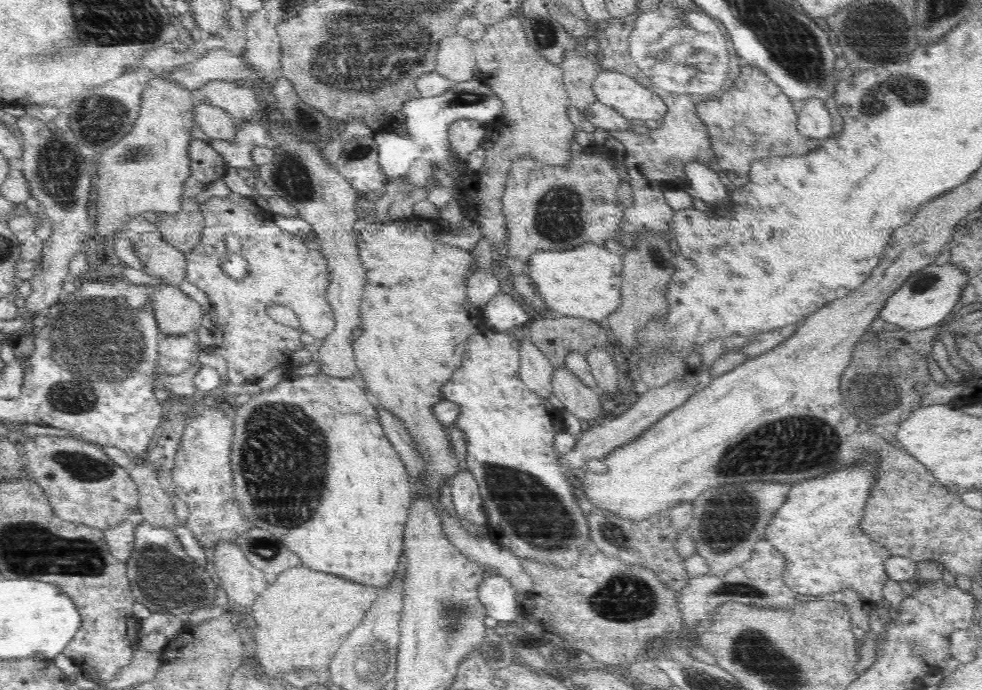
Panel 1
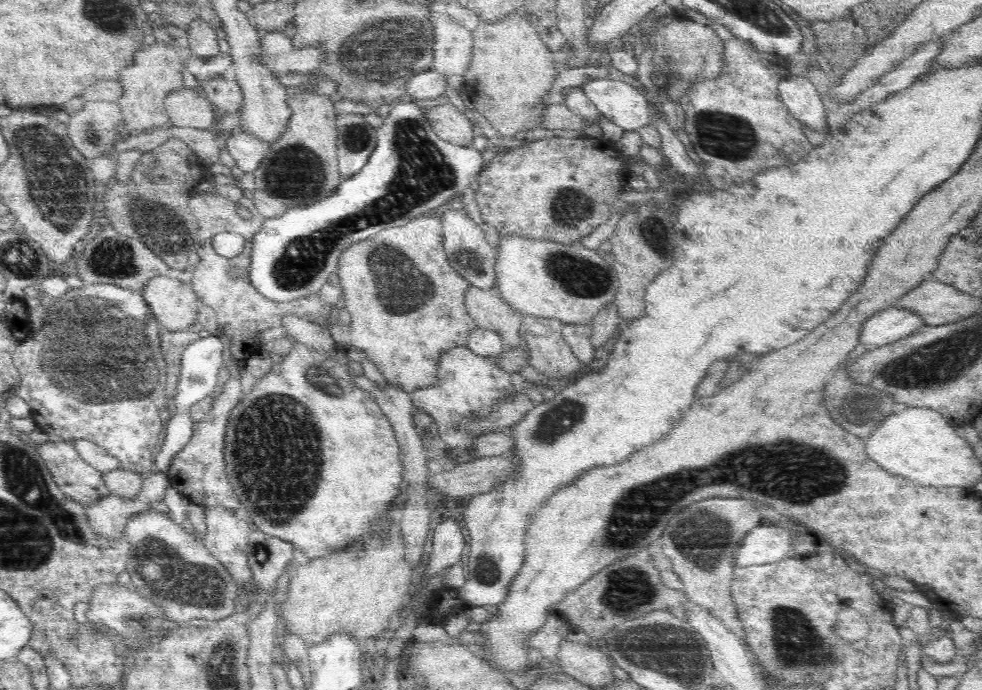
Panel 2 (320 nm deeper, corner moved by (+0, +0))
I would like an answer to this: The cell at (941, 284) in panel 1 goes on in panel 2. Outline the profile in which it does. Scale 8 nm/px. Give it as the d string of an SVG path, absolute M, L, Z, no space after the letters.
M886 307L872 315L863 325L859 343L868 351L904 338L927 324L905 308Z

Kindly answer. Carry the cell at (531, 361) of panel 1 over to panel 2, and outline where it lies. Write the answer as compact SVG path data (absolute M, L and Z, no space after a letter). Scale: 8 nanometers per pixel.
M471 286L464 292L464 302L477 328L502 335L507 349L524 344L521 337L524 314L504 302L496 286L489 289Z

